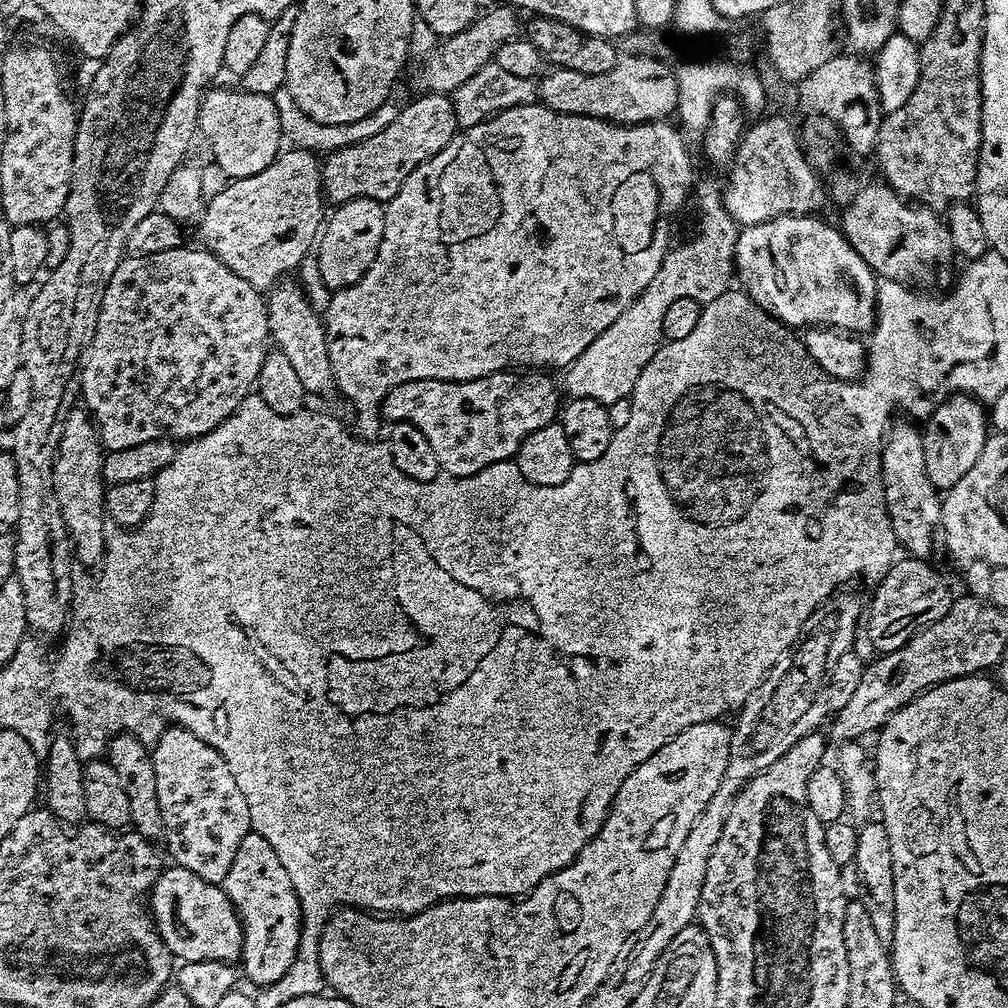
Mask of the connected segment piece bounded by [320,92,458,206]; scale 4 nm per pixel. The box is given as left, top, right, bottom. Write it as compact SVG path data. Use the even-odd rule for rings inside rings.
M442 92L420 94L417 100L410 101L405 108L401 107L396 113L394 122L390 122L390 126L386 126L386 130L374 134L374 138L366 138L366 142L354 142L354 146L334 150L323 157L320 182L325 201L329 205L339 206L358 198L370 198L381 202L392 200L394 194L398 194L398 190L402 190L402 182L406 182L406 178L410 178L410 174L414 174L414 170L418 170L418 166L422 166L430 158L434 158L434 154L446 150L446 146L455 138L457 131L451 95Z

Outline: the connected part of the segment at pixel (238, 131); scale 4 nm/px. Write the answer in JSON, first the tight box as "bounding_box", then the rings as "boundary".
{"bounding_box":[198,87,282,178],"boundary":[[[209,87],[205,91],[204,98],[200,101],[200,117],[198,119],[199,135],[205,136],[209,146],[212,147],[211,159],[222,168],[228,178],[249,176],[258,174],[258,170],[266,170],[266,166],[270,166],[270,162],[274,162],[282,151],[278,110],[274,106],[272,97],[250,94],[243,90],[237,90],[235,87],[233,87],[234,89],[216,87]]]}

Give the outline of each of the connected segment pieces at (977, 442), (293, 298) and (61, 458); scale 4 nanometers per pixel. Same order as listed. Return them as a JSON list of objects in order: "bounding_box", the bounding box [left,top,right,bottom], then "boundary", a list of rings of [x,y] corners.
[{"bounding_box":[923,394,990,490],"boundary":[[[953,394],[936,405],[926,424],[923,435],[926,474],[930,474],[930,482],[937,490],[947,490],[978,462],[978,454],[982,454],[982,446],[990,435],[990,420],[981,401],[968,394]]]},{"bounding_box":[267,278,336,396],"boundary":[[[281,278],[267,289],[268,331],[275,347],[290,363],[302,382],[305,393],[316,396],[333,395],[336,379],[328,357],[328,335],[324,333],[325,321],[312,309],[308,296],[292,281],[292,278]]]},{"bounding_box":[52,406,106,565],"boundary":[[[77,406],[72,413],[63,417],[60,426],[60,441],[57,444],[56,457],[52,466],[52,481],[54,482],[54,494],[58,498],[60,513],[64,524],[68,527],[68,534],[74,549],[74,556],[77,561],[84,564],[99,565],[104,559],[104,545],[106,543],[106,513],[104,510],[104,494],[106,485],[104,475],[100,472],[102,463],[102,445],[96,431],[95,423],[83,407]]]}]

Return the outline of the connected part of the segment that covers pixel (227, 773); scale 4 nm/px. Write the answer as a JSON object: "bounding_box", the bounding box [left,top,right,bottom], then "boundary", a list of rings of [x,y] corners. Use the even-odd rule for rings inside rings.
{"bounding_box":[151,726,252,884],"boundary":[[[183,726],[165,728],[151,753],[154,778],[158,778],[158,806],[162,806],[164,819],[163,839],[168,840],[169,854],[176,859],[173,861],[179,867],[198,874],[211,884],[220,884],[234,862],[234,854],[238,854],[238,846],[242,846],[242,838],[246,838],[252,828],[248,803],[226,758],[214,746]]]}

